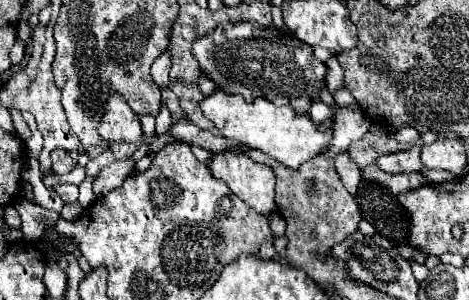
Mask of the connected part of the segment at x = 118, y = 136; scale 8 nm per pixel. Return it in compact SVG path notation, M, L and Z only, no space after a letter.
M110 92L104 100L104 114L98 124L98 132L104 140L110 142L136 142L140 138L140 122L136 120L136 114L132 108L128 108L128 102L122 96L116 96L116 92Z

